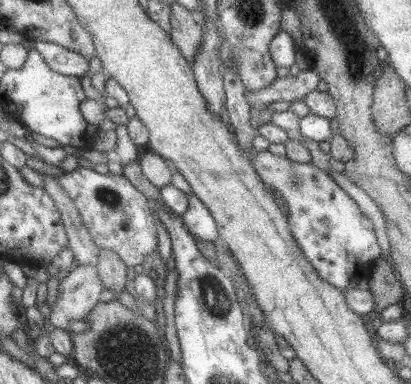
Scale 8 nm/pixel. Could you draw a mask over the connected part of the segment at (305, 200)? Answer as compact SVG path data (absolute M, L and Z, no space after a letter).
M229 64L222 66L222 70L224 70L222 71L222 78L225 92L224 119L226 124L233 131L234 137L236 137L236 143L238 143L240 149L246 153L252 169L254 169L254 172L256 172L256 175L262 181L266 192L270 194L274 193L273 196L278 196L284 201L287 209L285 216L288 229L290 229L290 233L292 233L305 259L318 272L320 279L334 286L334 288L340 290L343 294L348 289L354 289L360 280L368 280L374 259L382 256L382 251L376 241L370 220L360 212L358 206L333 182L333 179L326 172L318 170L311 163L293 162L292 160L288 160L286 156L277 156L274 158L270 152L258 151L251 146L252 139L256 136L257 130L252 128L248 122L248 110L250 106L243 95L245 86L242 84L238 73L229 68Z

